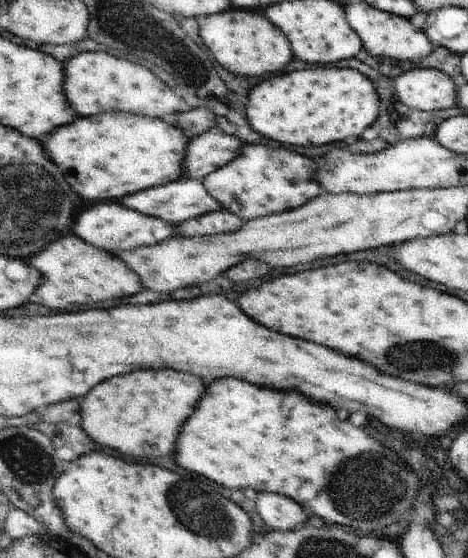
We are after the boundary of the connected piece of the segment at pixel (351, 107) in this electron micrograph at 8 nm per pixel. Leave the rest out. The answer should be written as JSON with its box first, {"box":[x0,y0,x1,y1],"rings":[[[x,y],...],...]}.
{"box":[246,67,380,146],"rings":[[[312,67],[297,71],[274,74],[265,81],[260,81],[246,97],[246,116],[250,126],[269,139],[282,144],[296,146],[322,146],[332,142],[343,142],[348,136],[360,139],[360,134],[372,126],[378,118],[380,97],[370,78],[357,69]]]}

